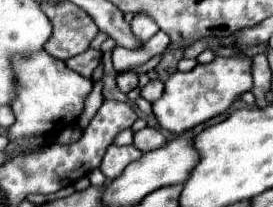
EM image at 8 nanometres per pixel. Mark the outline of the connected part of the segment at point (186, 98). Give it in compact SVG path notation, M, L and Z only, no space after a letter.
M246 55L234 57L216 57L208 65L196 65L188 73L174 73L166 81L164 95L152 103L154 117L158 119L160 127L182 135L184 131L206 123L208 119L222 115L228 107L246 91L252 89L252 59Z

